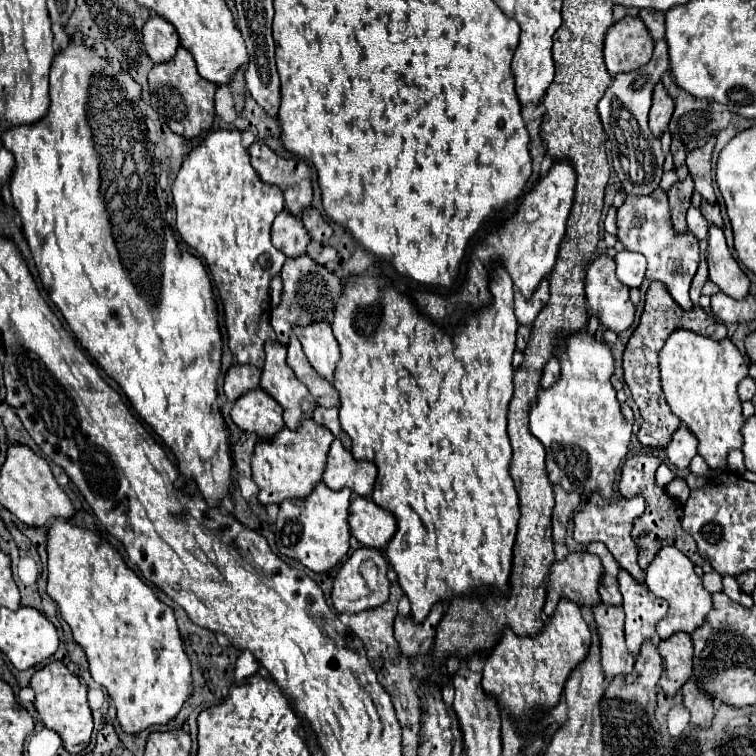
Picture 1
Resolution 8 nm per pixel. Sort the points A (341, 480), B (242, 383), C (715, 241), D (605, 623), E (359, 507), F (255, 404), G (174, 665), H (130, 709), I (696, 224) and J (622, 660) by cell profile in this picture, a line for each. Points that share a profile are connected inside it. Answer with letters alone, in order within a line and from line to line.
A
B
C
D J
E
F
G H
I

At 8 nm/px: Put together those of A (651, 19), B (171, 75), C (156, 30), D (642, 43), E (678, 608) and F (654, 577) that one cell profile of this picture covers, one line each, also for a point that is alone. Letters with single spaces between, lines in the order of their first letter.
A
B
C
D
E F

